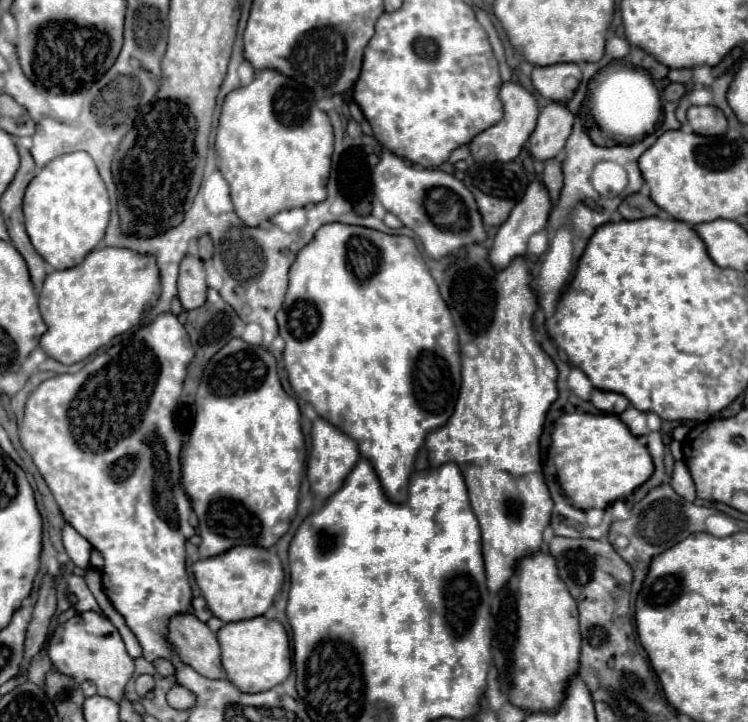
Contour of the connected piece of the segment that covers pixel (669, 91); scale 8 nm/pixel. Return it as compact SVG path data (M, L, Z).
M669 84L669 86L663 90L663 98L665 98L667 102L679 102L683 96L685 96L685 86L683 86L683 84Z

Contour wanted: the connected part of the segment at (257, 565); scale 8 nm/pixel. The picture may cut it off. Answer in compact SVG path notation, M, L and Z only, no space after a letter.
M235 546L221 556L199 560L193 564L193 576L209 610L223 622L237 622L265 614L285 578L279 556L271 548L267 550L259 546Z

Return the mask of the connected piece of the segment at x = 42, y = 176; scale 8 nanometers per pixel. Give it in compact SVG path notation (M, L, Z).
M73 152L41 168L25 190L23 212L25 228L35 250L55 270L67 270L81 264L85 256L101 244L109 224L111 202L93 158L87 152Z

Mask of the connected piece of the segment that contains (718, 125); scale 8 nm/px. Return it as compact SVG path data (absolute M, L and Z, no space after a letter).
M691 106L687 122L701 136L723 136L727 132L727 118L717 106Z

